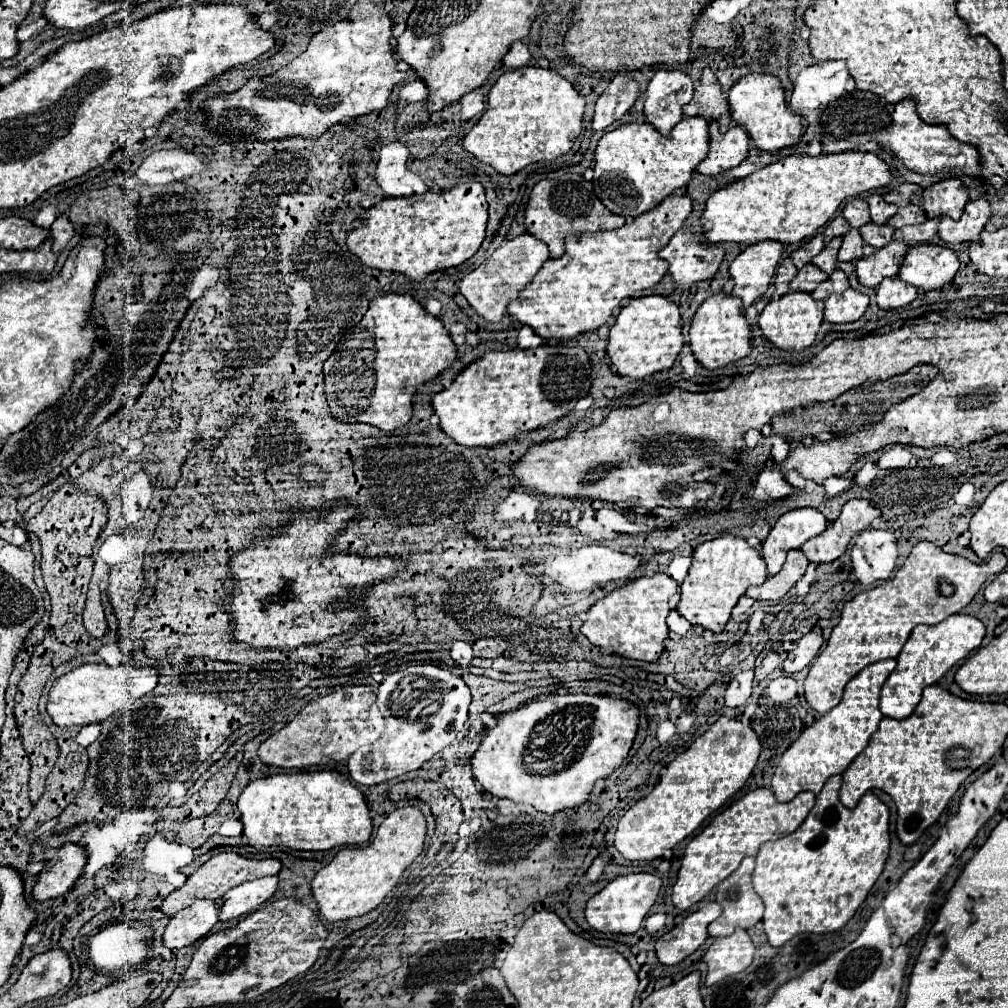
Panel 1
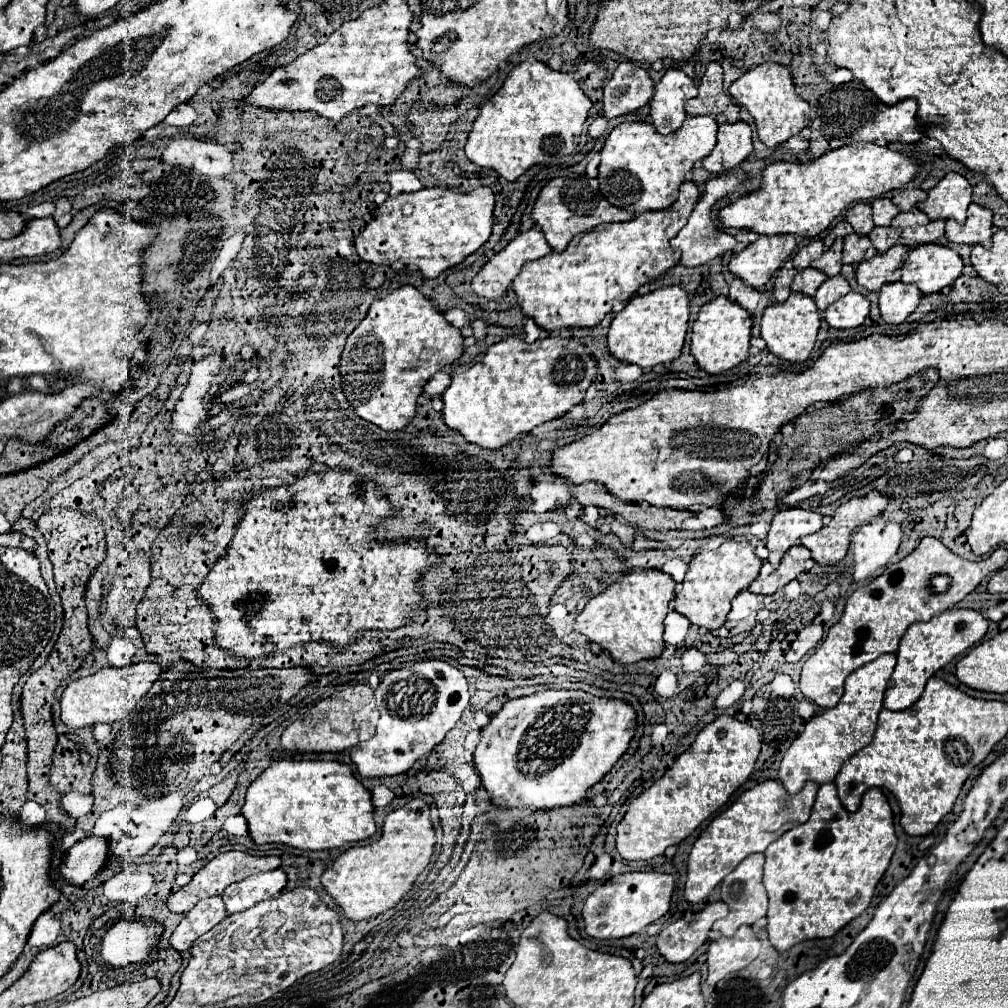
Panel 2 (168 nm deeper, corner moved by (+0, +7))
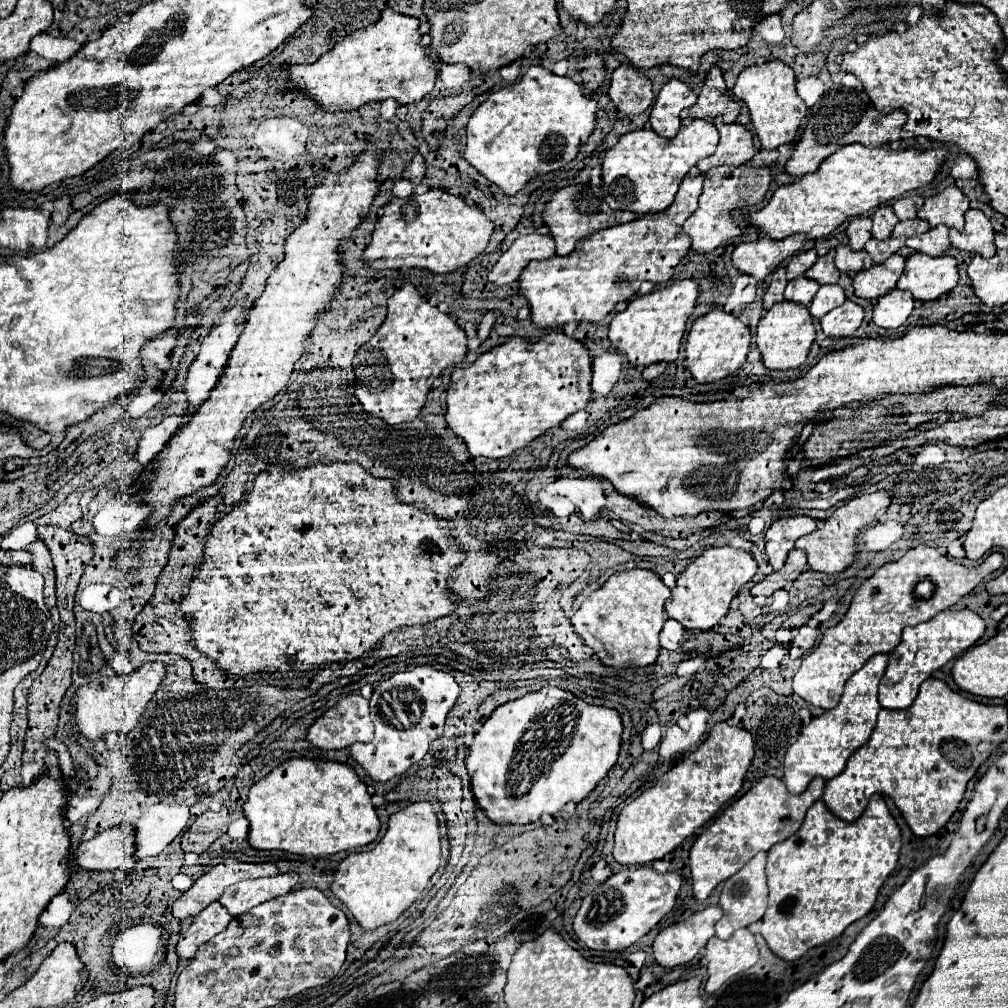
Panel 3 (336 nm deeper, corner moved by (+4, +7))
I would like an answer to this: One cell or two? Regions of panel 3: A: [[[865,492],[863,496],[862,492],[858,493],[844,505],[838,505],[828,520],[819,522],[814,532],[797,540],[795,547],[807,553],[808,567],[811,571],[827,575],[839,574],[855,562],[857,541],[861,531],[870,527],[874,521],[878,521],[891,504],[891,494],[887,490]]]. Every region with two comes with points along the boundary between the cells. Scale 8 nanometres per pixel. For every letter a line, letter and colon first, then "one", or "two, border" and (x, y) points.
A: one

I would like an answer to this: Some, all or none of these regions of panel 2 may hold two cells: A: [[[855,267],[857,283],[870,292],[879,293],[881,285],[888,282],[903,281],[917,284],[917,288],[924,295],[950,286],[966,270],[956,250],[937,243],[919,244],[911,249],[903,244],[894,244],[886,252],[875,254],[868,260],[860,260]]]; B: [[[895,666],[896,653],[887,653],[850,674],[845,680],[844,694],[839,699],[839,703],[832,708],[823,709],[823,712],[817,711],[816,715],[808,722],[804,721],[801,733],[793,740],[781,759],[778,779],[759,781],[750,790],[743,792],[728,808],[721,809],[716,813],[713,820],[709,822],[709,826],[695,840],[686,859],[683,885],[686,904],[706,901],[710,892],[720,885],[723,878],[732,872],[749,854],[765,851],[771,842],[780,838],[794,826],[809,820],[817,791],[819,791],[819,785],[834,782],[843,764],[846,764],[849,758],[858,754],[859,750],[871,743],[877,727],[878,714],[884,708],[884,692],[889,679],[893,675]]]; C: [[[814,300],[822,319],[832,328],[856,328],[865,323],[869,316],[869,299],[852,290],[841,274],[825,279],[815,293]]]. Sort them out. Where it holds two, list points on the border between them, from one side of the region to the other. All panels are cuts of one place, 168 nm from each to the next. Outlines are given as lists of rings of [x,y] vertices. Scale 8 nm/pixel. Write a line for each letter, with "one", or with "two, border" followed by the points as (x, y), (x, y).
A: two, border (910, 249), (900, 268), (900, 280)
B: two, border (778, 778), (789, 794), (799, 791), (808, 780), (820, 784)
C: two, border (851, 288), (836, 299), (821, 312)

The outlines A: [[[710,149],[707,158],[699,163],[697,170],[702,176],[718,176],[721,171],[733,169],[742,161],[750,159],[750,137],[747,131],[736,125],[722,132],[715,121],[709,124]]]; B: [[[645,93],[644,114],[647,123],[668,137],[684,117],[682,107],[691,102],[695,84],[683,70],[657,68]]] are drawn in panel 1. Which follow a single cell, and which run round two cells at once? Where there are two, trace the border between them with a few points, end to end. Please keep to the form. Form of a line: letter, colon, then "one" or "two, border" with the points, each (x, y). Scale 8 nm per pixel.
A: one
B: one

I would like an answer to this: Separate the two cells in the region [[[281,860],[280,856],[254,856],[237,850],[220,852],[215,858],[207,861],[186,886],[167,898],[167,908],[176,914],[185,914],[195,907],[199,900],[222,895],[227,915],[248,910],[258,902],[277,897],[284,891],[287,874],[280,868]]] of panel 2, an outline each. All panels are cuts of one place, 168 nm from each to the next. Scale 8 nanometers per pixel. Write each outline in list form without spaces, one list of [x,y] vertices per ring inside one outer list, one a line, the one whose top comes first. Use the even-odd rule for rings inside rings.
[[[231,850],[226,852],[220,852],[212,860],[207,861],[197,874],[195,874],[189,883],[183,888],[179,888],[177,892],[173,892],[167,898],[167,908],[171,912],[176,914],[185,914],[195,907],[195,904],[203,898],[209,898],[209,896],[220,896],[223,894],[226,888],[234,882],[244,880],[252,874],[260,874],[260,872],[268,872],[280,868],[281,865],[280,856],[254,856],[247,852]]]
[[[276,868],[276,870],[252,874],[244,880],[230,884],[222,894],[227,915],[243,912],[258,902],[277,897],[284,891],[286,882],[287,874],[281,868]]]

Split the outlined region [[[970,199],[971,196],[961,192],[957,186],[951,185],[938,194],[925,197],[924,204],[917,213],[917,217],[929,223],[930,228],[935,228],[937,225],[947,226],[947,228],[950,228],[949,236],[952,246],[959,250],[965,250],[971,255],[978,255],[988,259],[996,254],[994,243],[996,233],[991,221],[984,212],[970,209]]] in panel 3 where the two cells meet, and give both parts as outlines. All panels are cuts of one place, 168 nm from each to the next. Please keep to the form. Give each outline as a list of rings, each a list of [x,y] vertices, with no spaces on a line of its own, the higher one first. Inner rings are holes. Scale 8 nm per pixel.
[[[951,185],[938,194],[925,197],[917,217],[929,223],[930,228],[945,225],[961,232],[964,230],[965,214],[970,209],[970,199],[971,196],[961,192],[957,186]]]
[[[969,209],[964,217],[964,230],[958,232],[950,229],[951,245],[959,250],[965,250],[971,255],[988,259],[996,254],[994,228],[987,215],[981,210]]]

